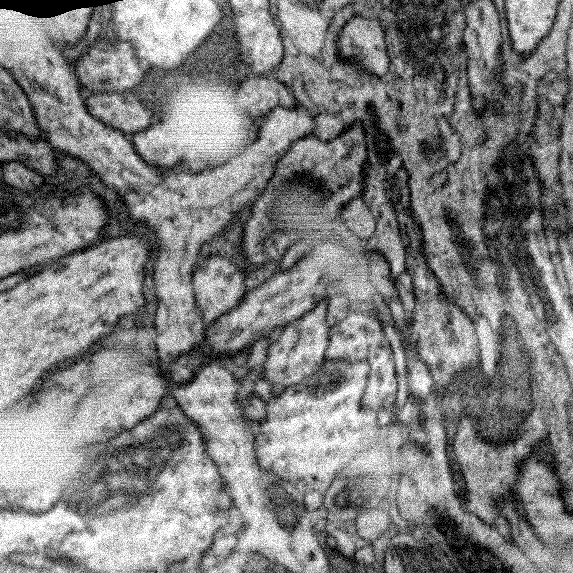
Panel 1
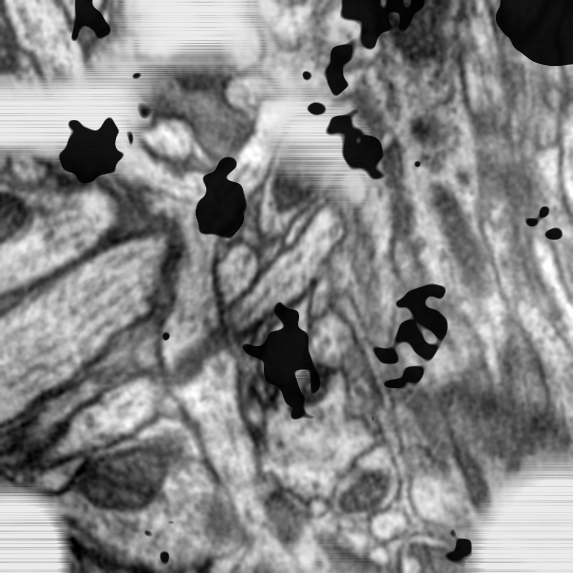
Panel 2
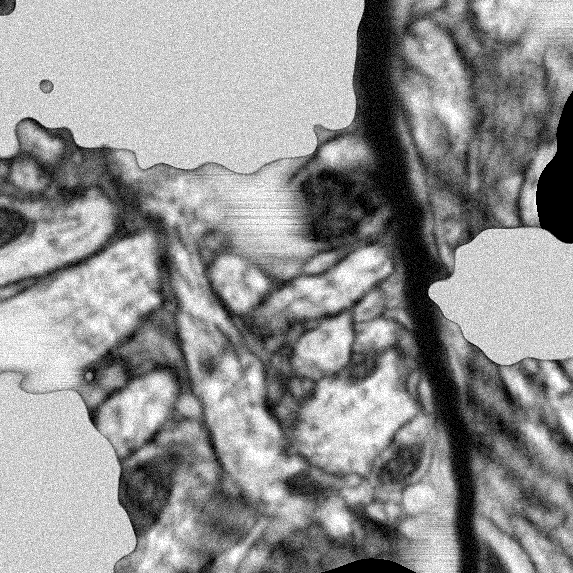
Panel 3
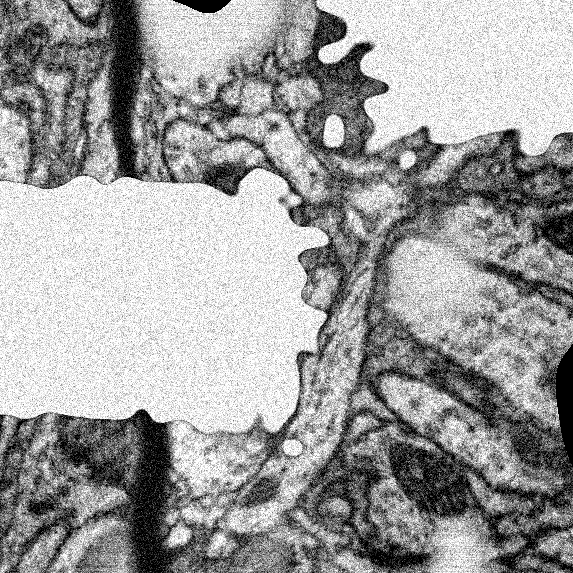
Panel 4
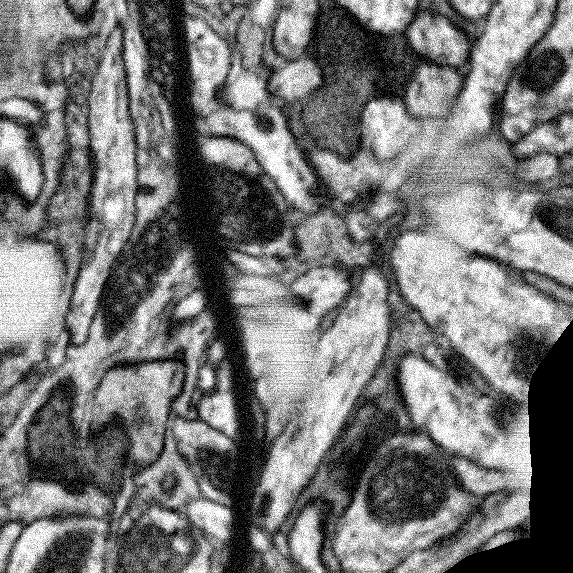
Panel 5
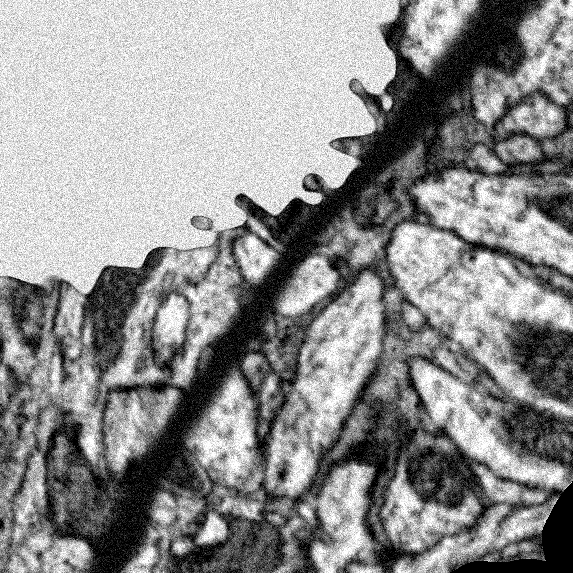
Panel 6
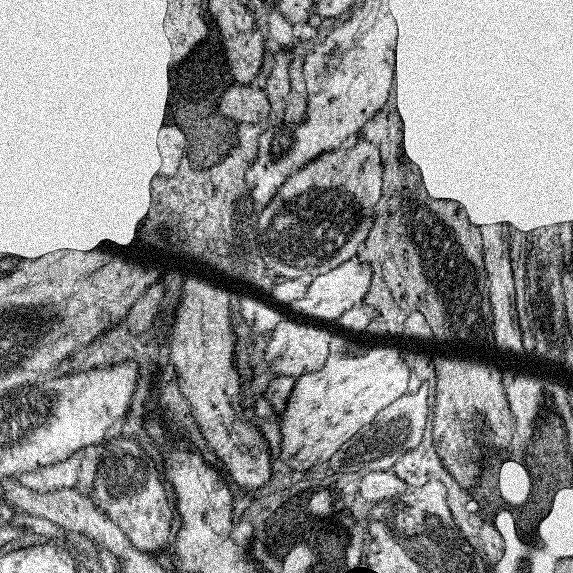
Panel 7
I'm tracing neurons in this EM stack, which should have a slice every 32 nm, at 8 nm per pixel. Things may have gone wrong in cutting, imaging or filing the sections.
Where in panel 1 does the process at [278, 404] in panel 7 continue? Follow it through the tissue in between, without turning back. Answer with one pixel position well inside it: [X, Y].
[269, 391]

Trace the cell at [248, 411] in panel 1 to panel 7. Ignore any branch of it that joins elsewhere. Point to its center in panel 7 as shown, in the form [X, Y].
[264, 419]

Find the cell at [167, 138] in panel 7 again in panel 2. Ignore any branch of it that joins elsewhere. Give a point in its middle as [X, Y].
[171, 142]

